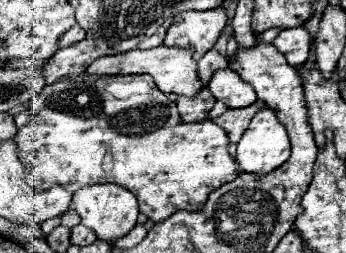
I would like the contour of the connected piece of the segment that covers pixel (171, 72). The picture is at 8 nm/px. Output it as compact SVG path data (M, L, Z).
M158 46L152 50L132 50L116 56L104 56L100 60L94 60L86 74L98 74L98 76L116 76L116 74L150 74L156 82L156 86L166 94L180 94L180 96L194 96L200 92L202 84L198 82L196 74L196 62L192 58L192 50L188 48L166 48Z

